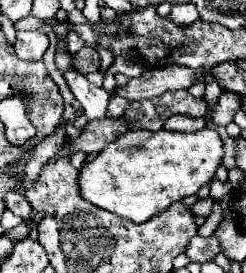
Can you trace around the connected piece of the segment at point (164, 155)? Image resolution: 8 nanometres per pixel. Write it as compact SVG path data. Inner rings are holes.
M208 127L190 135L164 129L128 129L106 145L94 161L84 163L76 183L88 203L134 223L144 223L154 213L168 209L172 203L198 193L202 185L208 185L222 163L222 155L220 135Z

